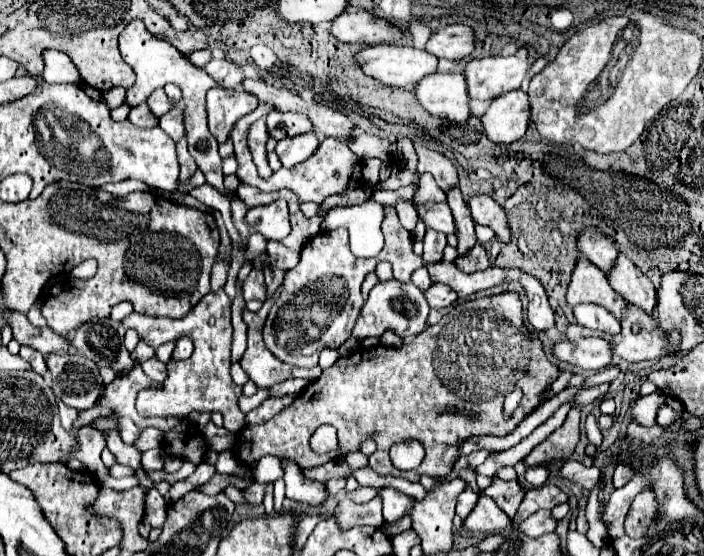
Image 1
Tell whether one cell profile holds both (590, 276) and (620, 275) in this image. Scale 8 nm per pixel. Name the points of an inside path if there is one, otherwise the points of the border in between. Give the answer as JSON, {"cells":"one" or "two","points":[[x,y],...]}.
{"cells":"two","points":[[606,273],[607,280],[609,281],[611,288],[614,288],[621,296],[623,296],[624,301],[626,303]]}

